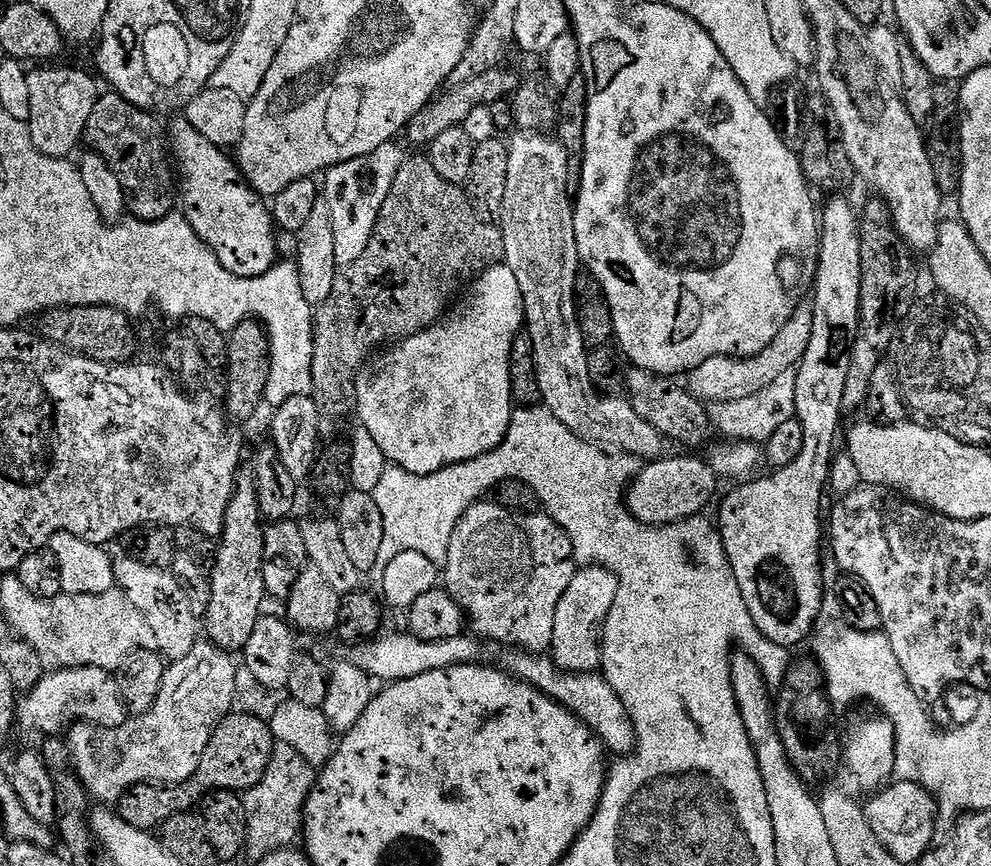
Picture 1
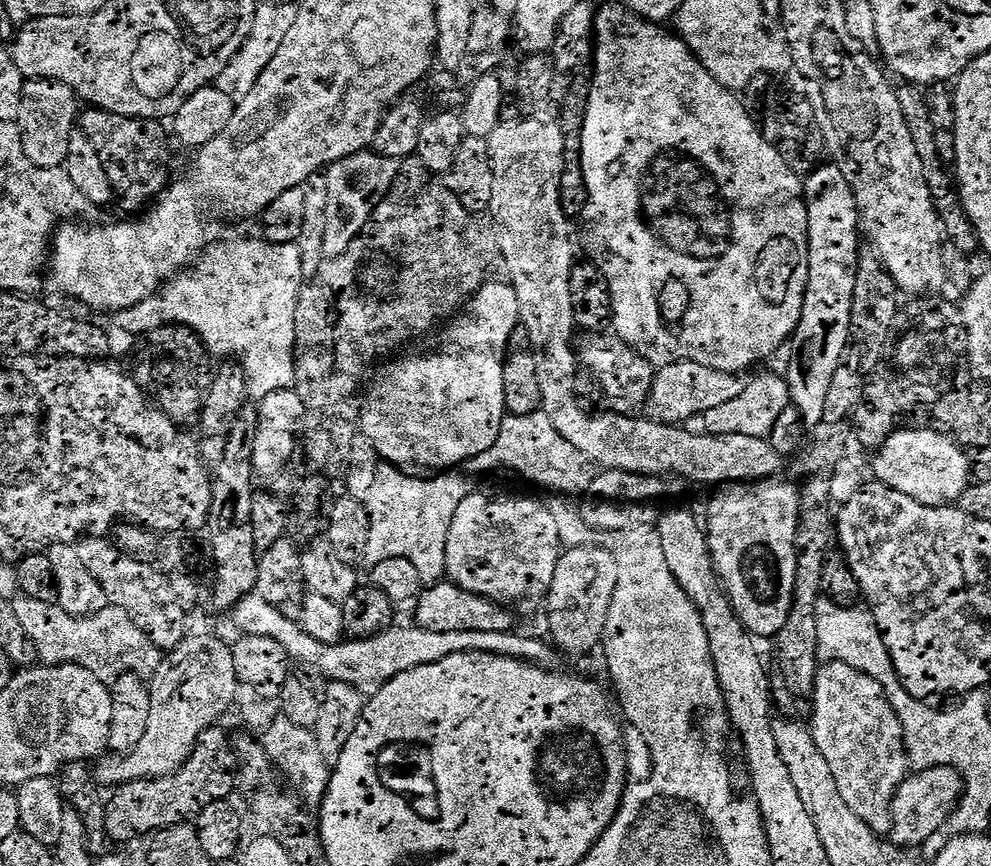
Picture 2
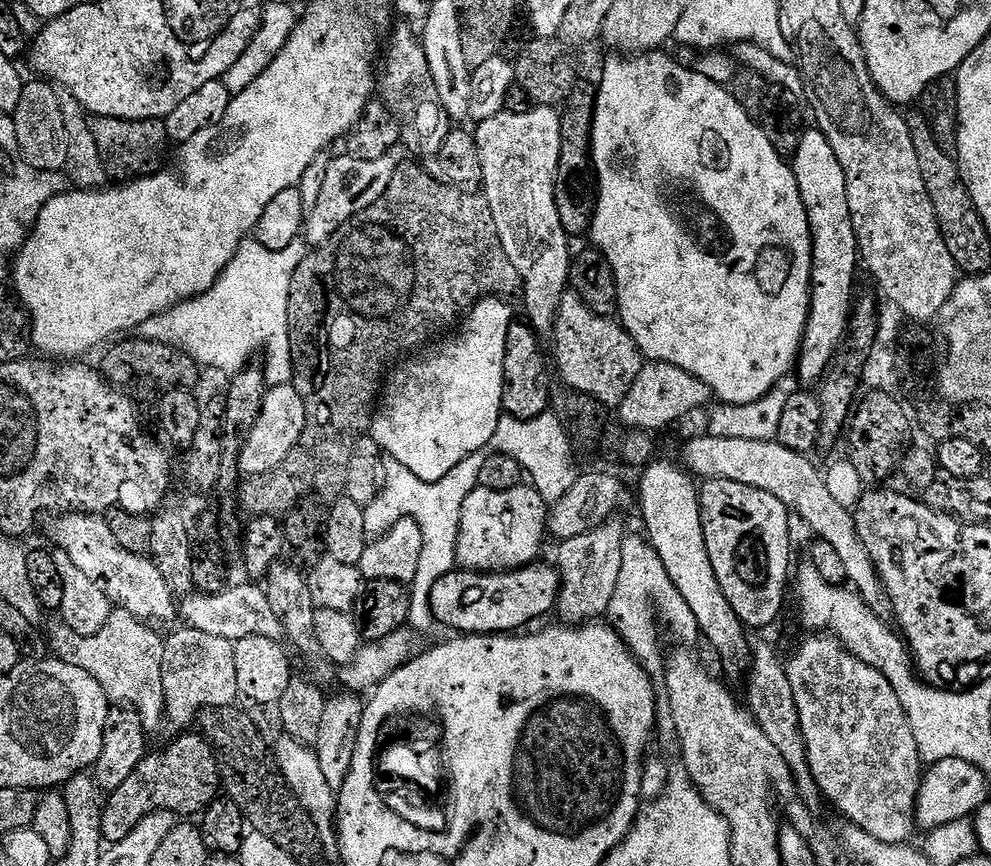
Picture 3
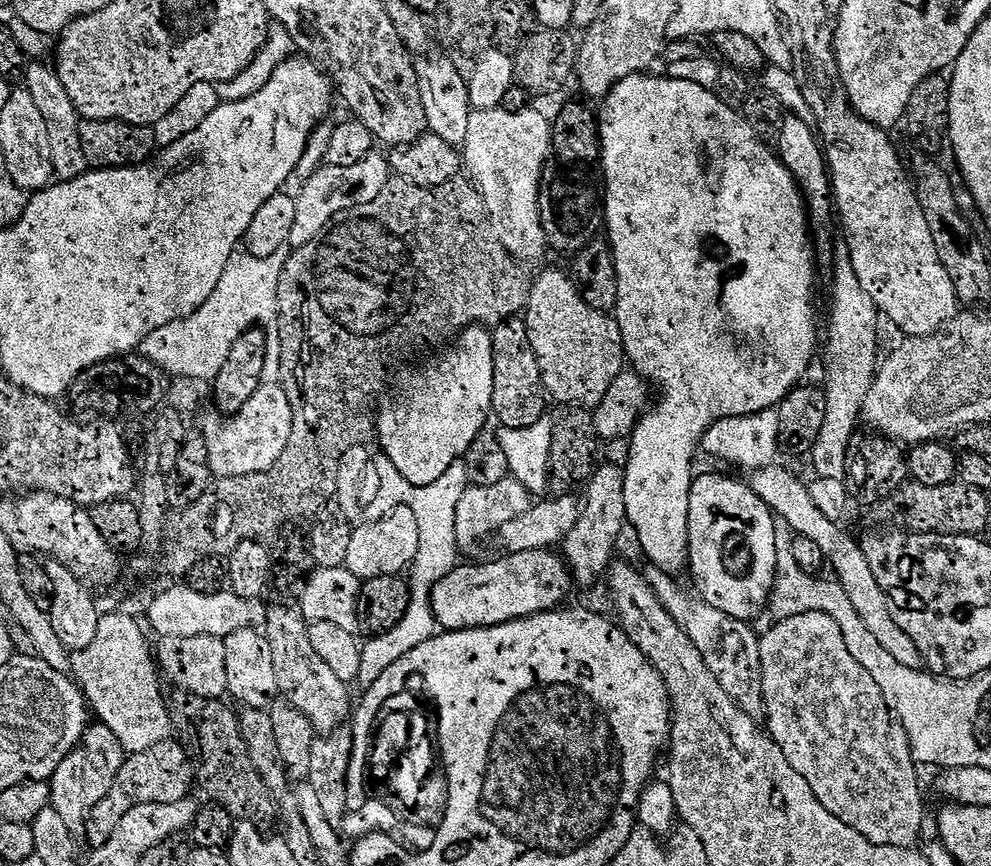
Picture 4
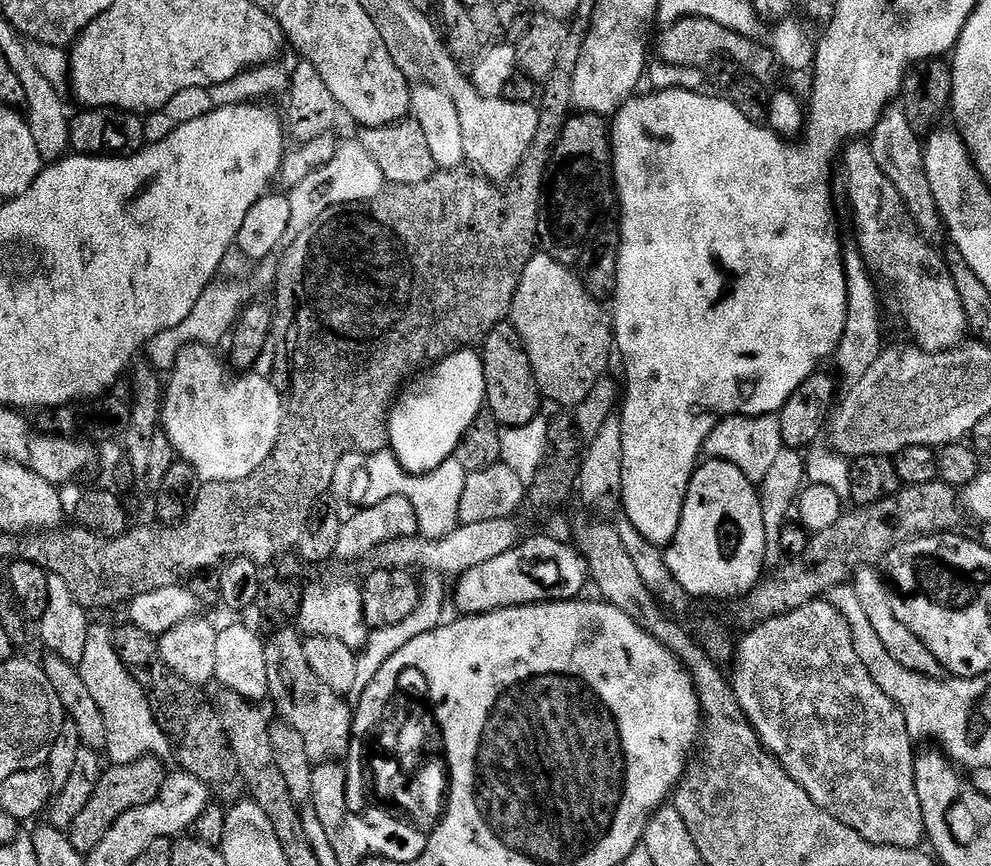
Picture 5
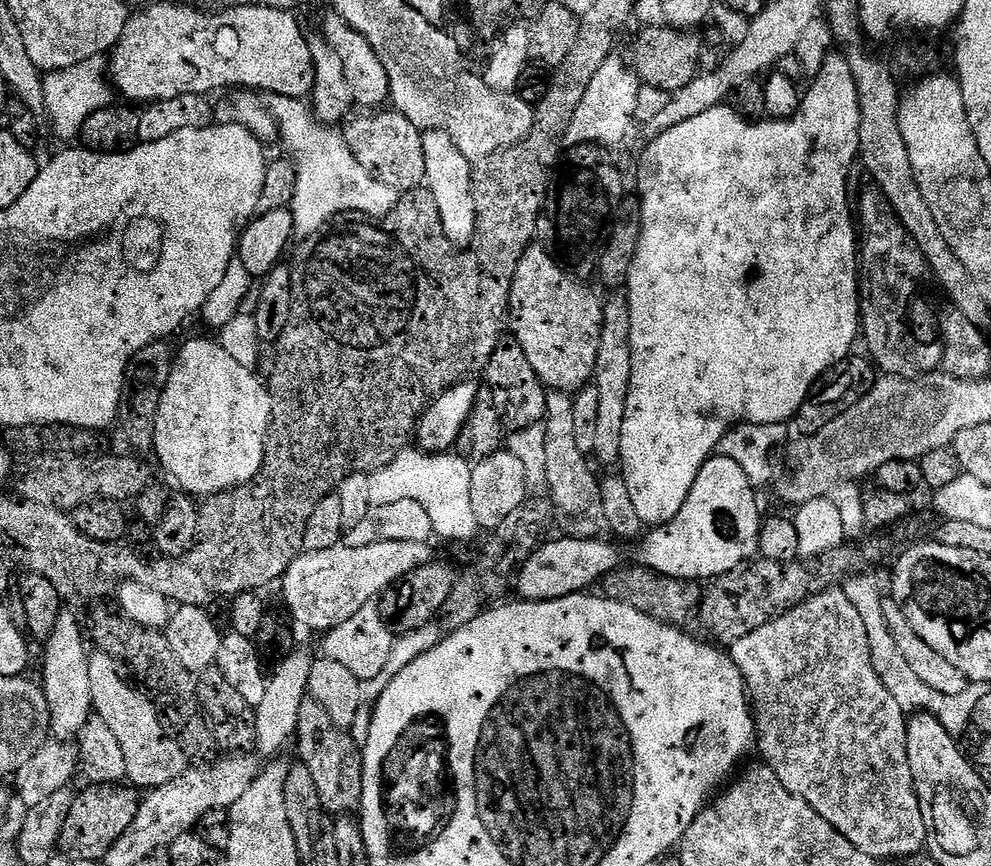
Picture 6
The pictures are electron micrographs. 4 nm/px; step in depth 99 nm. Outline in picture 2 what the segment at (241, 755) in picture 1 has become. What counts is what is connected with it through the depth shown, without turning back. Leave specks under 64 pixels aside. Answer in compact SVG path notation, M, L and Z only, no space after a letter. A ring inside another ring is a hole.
M210 726L200 735L196 743L196 749L190 754L190 758L180 771L169 777L158 777L150 780L135 780L129 784L121 784L115 789L112 801L107 801L104 809L104 831L107 839L132 840L135 836L151 837L161 828L167 828L170 824L186 824L195 821L196 817L206 810L204 804L219 801L223 790L229 785L229 769L232 766L232 757L228 755L229 733L223 727Z

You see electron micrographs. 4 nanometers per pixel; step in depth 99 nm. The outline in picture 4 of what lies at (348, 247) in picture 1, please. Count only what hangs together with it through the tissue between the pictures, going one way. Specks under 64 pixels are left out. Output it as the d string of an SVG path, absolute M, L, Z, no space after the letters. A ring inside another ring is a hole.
M371 152L354 166L334 167L325 165L303 181L302 192L298 194L295 204L295 216L293 229L288 239L291 249L306 246L306 243L314 241L324 234L327 228L350 209L360 205L366 205L378 198L382 187L391 179L392 169L389 161Z

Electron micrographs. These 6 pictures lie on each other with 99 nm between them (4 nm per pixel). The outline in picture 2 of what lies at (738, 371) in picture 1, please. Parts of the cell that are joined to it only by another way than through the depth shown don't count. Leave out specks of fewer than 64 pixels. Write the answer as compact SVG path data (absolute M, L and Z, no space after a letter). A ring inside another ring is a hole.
M679 360L655 369L652 389L648 395L646 412L651 419L663 424L683 425L684 420L700 418L714 406L721 406L742 394L746 385L743 375L734 372L719 372L698 362Z

